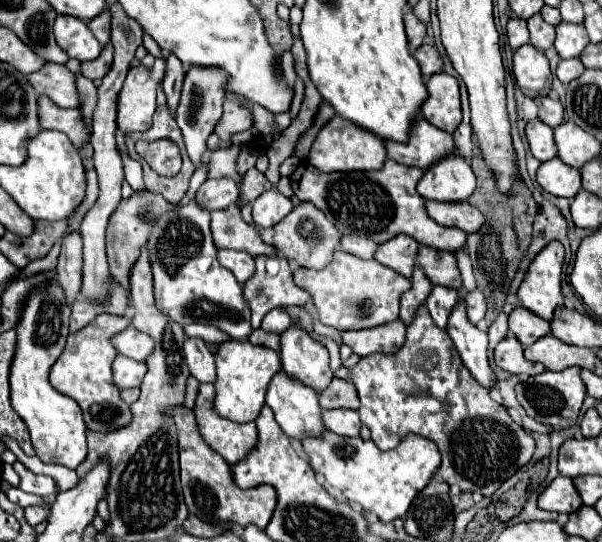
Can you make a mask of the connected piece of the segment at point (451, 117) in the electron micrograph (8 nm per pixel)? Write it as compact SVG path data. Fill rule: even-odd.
M441 71L429 77L425 85L427 85L429 97L421 105L423 117L431 125L447 133L453 133L457 125L461 123L461 103L459 103L457 79Z

